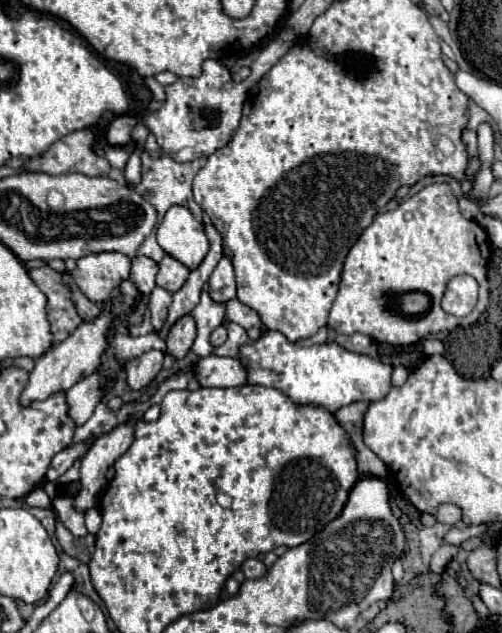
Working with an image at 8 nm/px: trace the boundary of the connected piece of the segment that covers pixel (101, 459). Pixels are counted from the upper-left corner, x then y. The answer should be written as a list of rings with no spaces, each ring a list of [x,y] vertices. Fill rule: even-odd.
[[[129,420],[129,424],[121,424],[121,428],[113,428],[105,436],[99,436],[85,458],[81,460],[81,486],[83,490],[75,498],[75,508],[85,512],[95,504],[97,492],[105,486],[105,474],[113,466],[113,462],[127,452],[131,442],[135,440],[135,424],[137,420]]]

